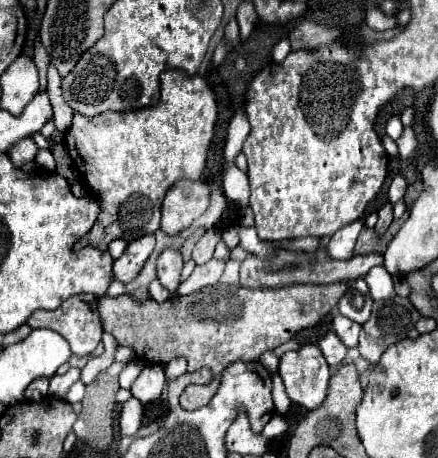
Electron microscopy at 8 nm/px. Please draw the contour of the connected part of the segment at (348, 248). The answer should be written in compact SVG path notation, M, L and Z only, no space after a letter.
M353 220L349 224L345 224L329 242L329 246L325 248L327 256L331 260L349 260L351 258L351 252L355 248L355 242L357 242L357 236L361 232L361 228L365 226L363 220Z

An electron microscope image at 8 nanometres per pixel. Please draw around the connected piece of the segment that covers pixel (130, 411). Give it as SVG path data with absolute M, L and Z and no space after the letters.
M131 398L123 404L123 410L121 410L121 418L119 418L119 424L121 424L121 436L135 436L135 432L139 430L141 426L141 418L143 418L143 406L137 398Z

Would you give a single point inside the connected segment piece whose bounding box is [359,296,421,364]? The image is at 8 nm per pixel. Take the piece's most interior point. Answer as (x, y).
(390, 321)

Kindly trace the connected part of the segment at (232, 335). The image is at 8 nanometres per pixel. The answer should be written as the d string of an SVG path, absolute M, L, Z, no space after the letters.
M349 282L251 290L241 286L211 286L191 296L173 296L161 304L155 300L137 304L131 296L101 296L99 314L103 330L111 332L121 346L135 348L137 360L145 364L161 364L185 356L189 362L187 372L209 366L215 374L213 382L190 385L179 399L185 410L195 410L215 396L221 374L229 364L237 360L259 360L263 352L289 342L299 330L317 326L325 314L337 308L347 288Z

